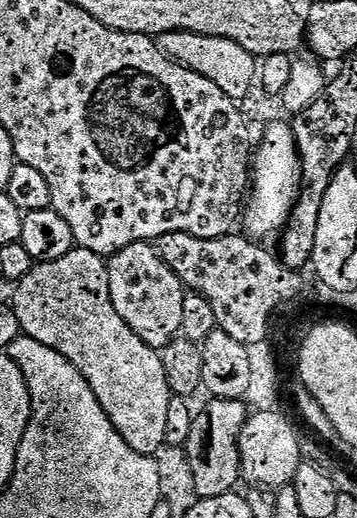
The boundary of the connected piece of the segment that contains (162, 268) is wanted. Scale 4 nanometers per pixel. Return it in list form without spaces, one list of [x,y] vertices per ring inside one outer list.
[[[153,242],[133,243],[109,256],[110,296],[116,313],[148,346],[166,349],[179,338],[184,321],[187,288],[158,253]]]

